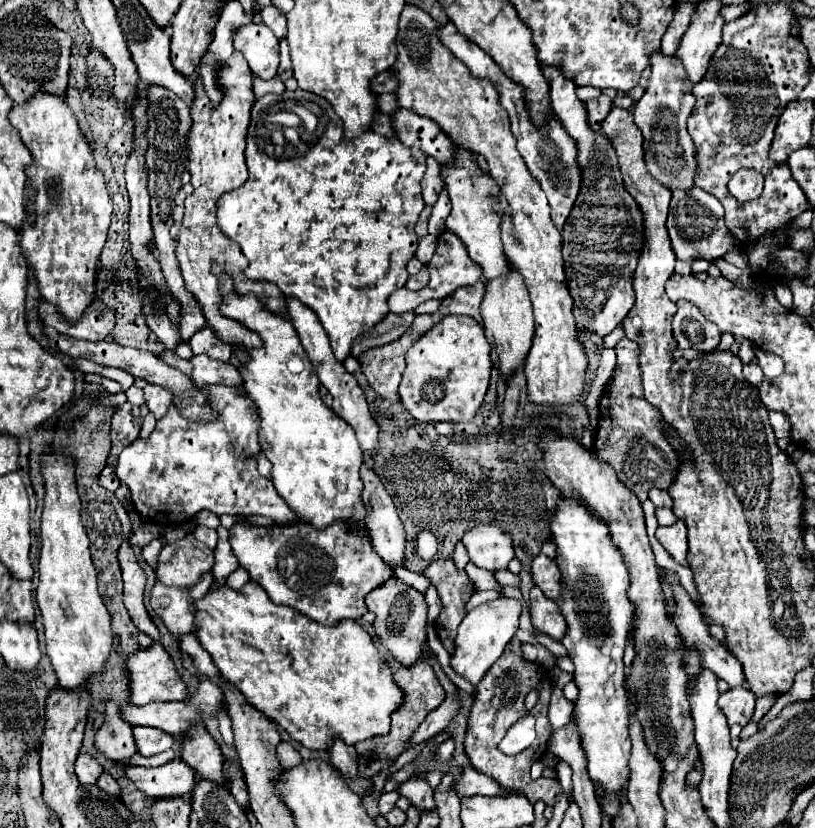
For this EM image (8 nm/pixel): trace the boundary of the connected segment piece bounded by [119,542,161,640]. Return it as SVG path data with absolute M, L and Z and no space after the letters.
M123 542L119 548L119 564L121 564L121 572L123 572L123 582L125 582L123 602L125 602L125 608L129 610L129 616L143 634L157 640L161 634L159 634L157 626L153 624L153 620L143 604L147 578L145 578L143 568L139 566L129 542Z

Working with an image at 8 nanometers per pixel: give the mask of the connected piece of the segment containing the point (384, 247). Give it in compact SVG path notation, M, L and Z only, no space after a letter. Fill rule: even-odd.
M285 90L283 94L255 100L245 158L249 180L219 198L217 224L227 238L241 246L241 252L249 260L243 274L251 280L273 282L283 294L309 306L323 324L335 358L343 362L349 358L353 340L373 330L389 314L389 296L403 288L409 278L405 266L417 250L415 224L425 208L419 186L425 176L425 154L419 152L417 156L399 140L387 140L373 132L347 140L341 118L325 98L305 90ZM285 108L303 114L303 130L299 130L297 142L285 140L283 126L269 122L271 114Z

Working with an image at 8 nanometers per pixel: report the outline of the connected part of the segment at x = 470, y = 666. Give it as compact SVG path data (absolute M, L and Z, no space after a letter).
M497 598L493 602L473 608L459 624L455 650L451 654L451 668L467 682L477 686L479 680L485 676L485 672L491 668L491 664L503 654L507 642L515 636L515 630L519 626L519 614L521 604L513 598Z

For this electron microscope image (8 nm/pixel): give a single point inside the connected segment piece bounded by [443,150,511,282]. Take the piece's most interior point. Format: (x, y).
(478, 209)

